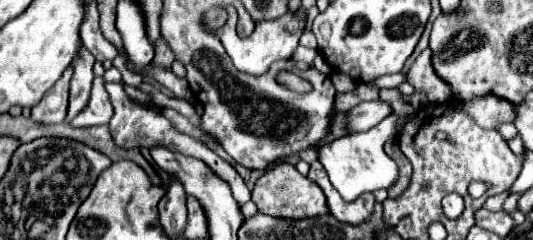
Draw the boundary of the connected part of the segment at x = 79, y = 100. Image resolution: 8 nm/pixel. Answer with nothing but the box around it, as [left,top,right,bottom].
[67,47,95,117]

